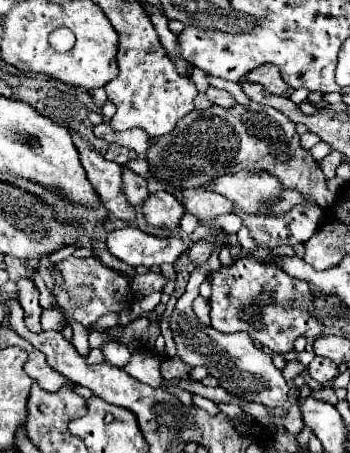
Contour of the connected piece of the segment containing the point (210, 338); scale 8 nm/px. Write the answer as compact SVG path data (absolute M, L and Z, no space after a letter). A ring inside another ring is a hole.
M196 268L188 280L186 292L178 298L176 308L170 314L168 322L172 328L174 342L176 342L176 356L180 356L180 360L184 360L188 366L204 366L208 370L208 376L216 378L220 382L220 388L224 388L232 396L238 396L250 402L260 402L268 408L284 406L288 400L290 386L284 380L282 372L276 370L276 366L272 364L272 356L256 348L248 332L222 334L214 330L212 326L202 324L198 316L194 314L188 292L198 292L202 280L204 280L204 274Z

